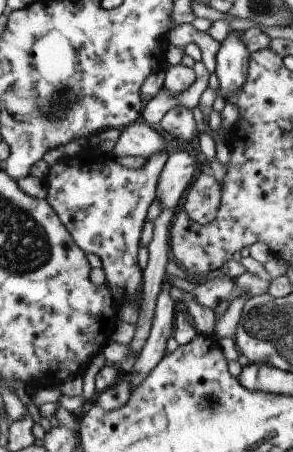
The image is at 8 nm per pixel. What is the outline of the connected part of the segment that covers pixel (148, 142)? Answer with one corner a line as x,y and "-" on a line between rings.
137,121
120,131
113,153
114,157
130,155
149,160
160,151
168,152
163,135
157,129
153,129
149,122

